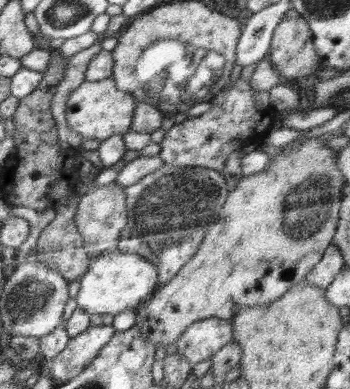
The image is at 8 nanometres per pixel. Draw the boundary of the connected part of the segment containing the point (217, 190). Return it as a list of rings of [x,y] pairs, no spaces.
[[[166,165],[151,172],[136,182],[125,187],[128,211],[128,226],[121,233],[119,252],[137,253],[158,269],[158,288],[164,287],[194,257],[206,231],[211,224],[218,222],[218,215],[225,203],[229,188],[220,171],[206,167],[175,167]]]

